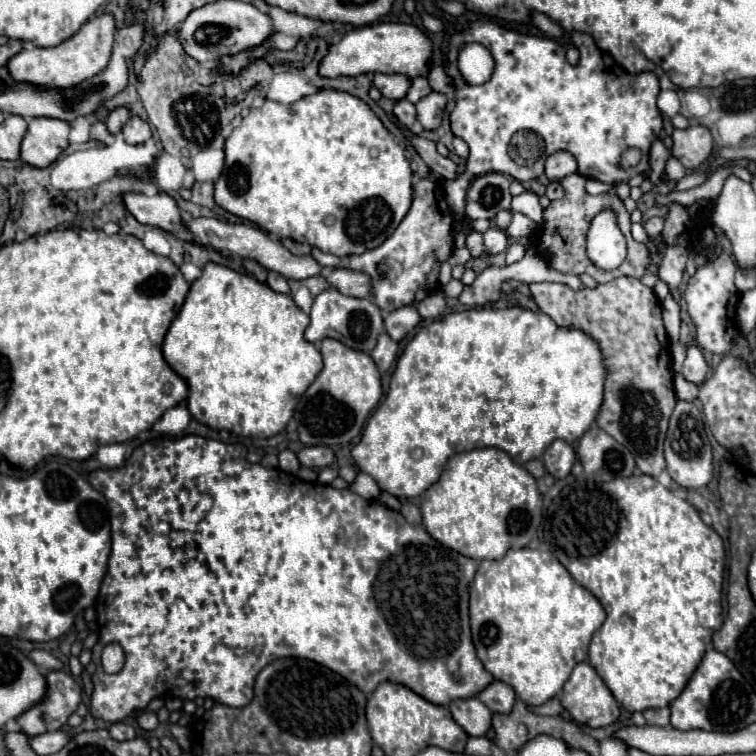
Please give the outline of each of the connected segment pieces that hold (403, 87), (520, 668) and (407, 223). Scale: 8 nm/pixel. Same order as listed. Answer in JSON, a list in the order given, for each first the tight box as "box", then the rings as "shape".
[{"box":[372,73,410,101],"shape":[[[374,73],[372,75],[372,85],[388,99],[400,101],[404,99],[410,81],[404,75],[384,75],[384,73]]]},{"box":[470,549,606,705],"shape":[[[510,549],[498,561],[480,561],[470,587],[470,625],[478,659],[494,679],[514,687],[526,705],[542,705],[562,691],[572,669],[588,659],[592,635],[602,627],[606,613],[600,601],[578,585],[552,553]]]},{"box":[346,177,454,311],"shape":[[[424,177],[416,185],[414,201],[398,229],[376,249],[366,251],[362,255],[350,255],[346,269],[366,273],[372,279],[372,301],[382,311],[394,311],[412,303],[416,291],[434,289],[436,283],[428,285],[428,275],[434,263],[446,263],[454,253],[454,215],[444,199],[442,187]]]}]

